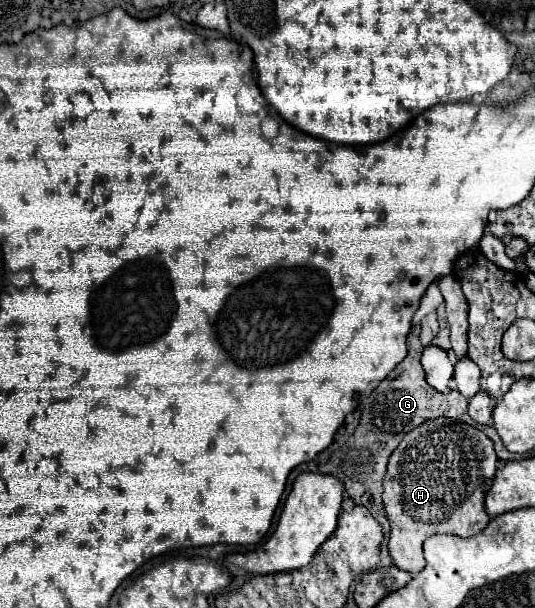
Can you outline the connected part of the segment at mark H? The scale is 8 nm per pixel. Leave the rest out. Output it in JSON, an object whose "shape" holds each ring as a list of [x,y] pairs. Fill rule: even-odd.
{"shape":[[[433,418],[407,432],[393,450],[383,478],[383,506],[391,522],[389,554],[397,568],[419,574],[423,570],[423,542],[433,534],[473,536],[489,524],[485,494],[499,468],[493,442],[477,428]],[[433,472],[433,474],[425,474]]]}

